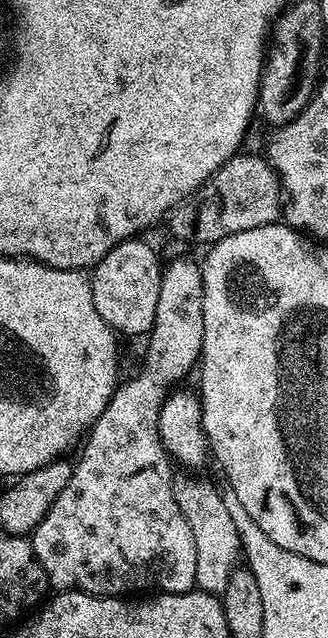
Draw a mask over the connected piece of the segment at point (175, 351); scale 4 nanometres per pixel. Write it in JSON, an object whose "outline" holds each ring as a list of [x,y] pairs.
{"outline":[[[176,257],[171,260],[172,264],[163,268],[160,277],[160,288],[158,289],[158,310],[154,312],[154,325],[146,336],[148,348],[144,351],[144,364],[140,367],[140,372],[129,381],[128,384],[117,386],[112,399],[106,405],[106,409],[97,417],[86,435],[86,442],[83,444],[84,452],[80,455],[80,460],[75,460],[72,468],[70,481],[66,481],[66,489],[58,493],[58,501],[50,505],[50,513],[46,513],[44,520],[36,526],[35,531],[30,536],[32,552],[36,554],[36,559],[42,565],[44,572],[48,574],[49,584],[57,592],[61,591],[84,591],[87,595],[98,595],[101,597],[132,597],[137,593],[159,593],[162,595],[177,595],[187,593],[196,587],[196,570],[198,569],[198,553],[194,549],[194,533],[190,533],[190,525],[186,517],[178,509],[178,501],[174,497],[172,480],[174,478],[173,460],[164,447],[164,442],[160,440],[160,409],[164,400],[168,398],[170,392],[188,374],[193,374],[194,368],[200,362],[202,353],[202,333],[204,332],[204,322],[202,321],[202,301],[204,300],[204,282],[202,281],[202,267],[199,262],[185,257]]]}

